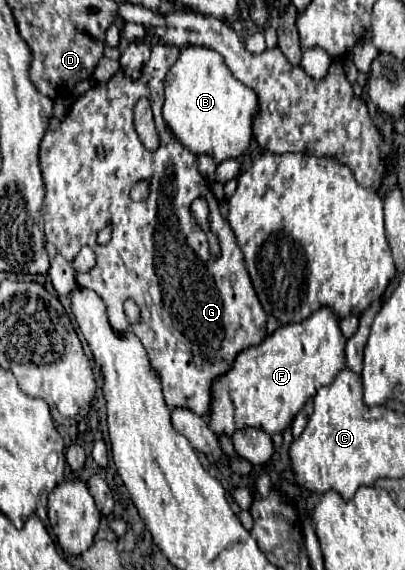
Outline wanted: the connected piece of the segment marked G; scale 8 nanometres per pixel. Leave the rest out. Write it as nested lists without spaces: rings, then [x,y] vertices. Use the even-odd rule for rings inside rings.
[[[159,43],[153,47],[151,59],[141,67],[141,77],[131,79],[119,69],[105,85],[97,85],[81,95],[63,117],[59,129],[47,131],[41,141],[41,171],[45,181],[45,237],[49,243],[57,247],[57,251],[73,261],[79,253],[81,245],[89,245],[97,257],[97,263],[87,273],[77,273],[77,285],[95,291],[107,305],[107,319],[115,333],[133,331],[143,347],[147,349],[147,357],[157,377],[163,383],[163,397],[167,407],[173,411],[177,407],[187,407],[197,415],[209,413],[209,381],[217,377],[217,373],[225,373],[229,369],[229,361],[237,357],[241,349],[249,345],[259,345],[265,335],[267,313],[263,311],[257,293],[251,285],[251,277],[245,269],[243,253],[235,241],[235,235],[229,223],[219,213],[219,203],[213,197],[209,183],[197,171],[197,155],[193,155],[187,147],[183,147],[177,137],[171,133],[169,125],[163,121],[163,83],[171,65],[179,57],[179,47]],[[147,97],[153,109],[155,127],[159,133],[159,147],[149,151],[137,137],[133,125],[133,107],[135,101]],[[103,147],[105,159],[97,157],[97,151]],[[137,181],[149,181],[151,191],[145,201],[131,201],[129,191]],[[195,197],[205,197],[209,203],[209,225],[211,231],[217,233],[221,241],[221,257],[211,261],[209,243],[203,229],[191,215],[191,203]],[[105,223],[113,223],[113,237],[107,245],[97,245],[97,233],[105,227]],[[133,297],[141,307],[141,323],[129,325],[123,313],[125,299]]]

